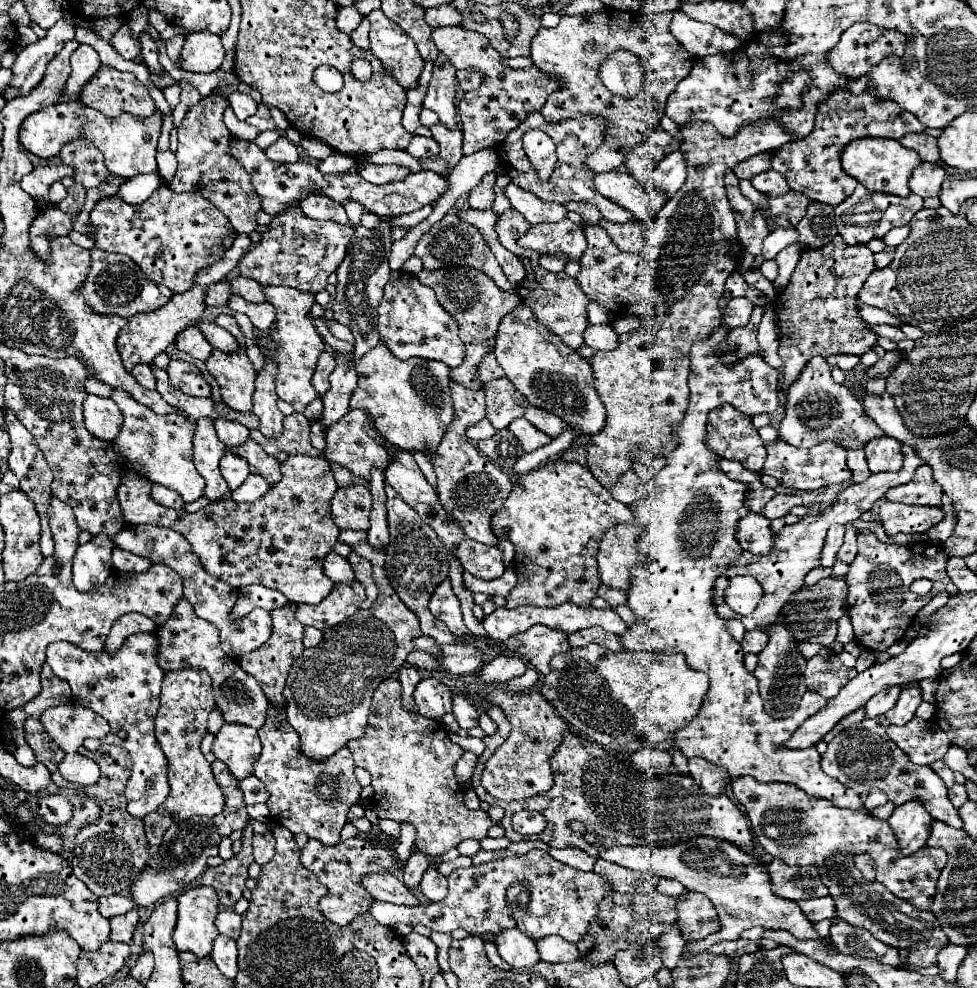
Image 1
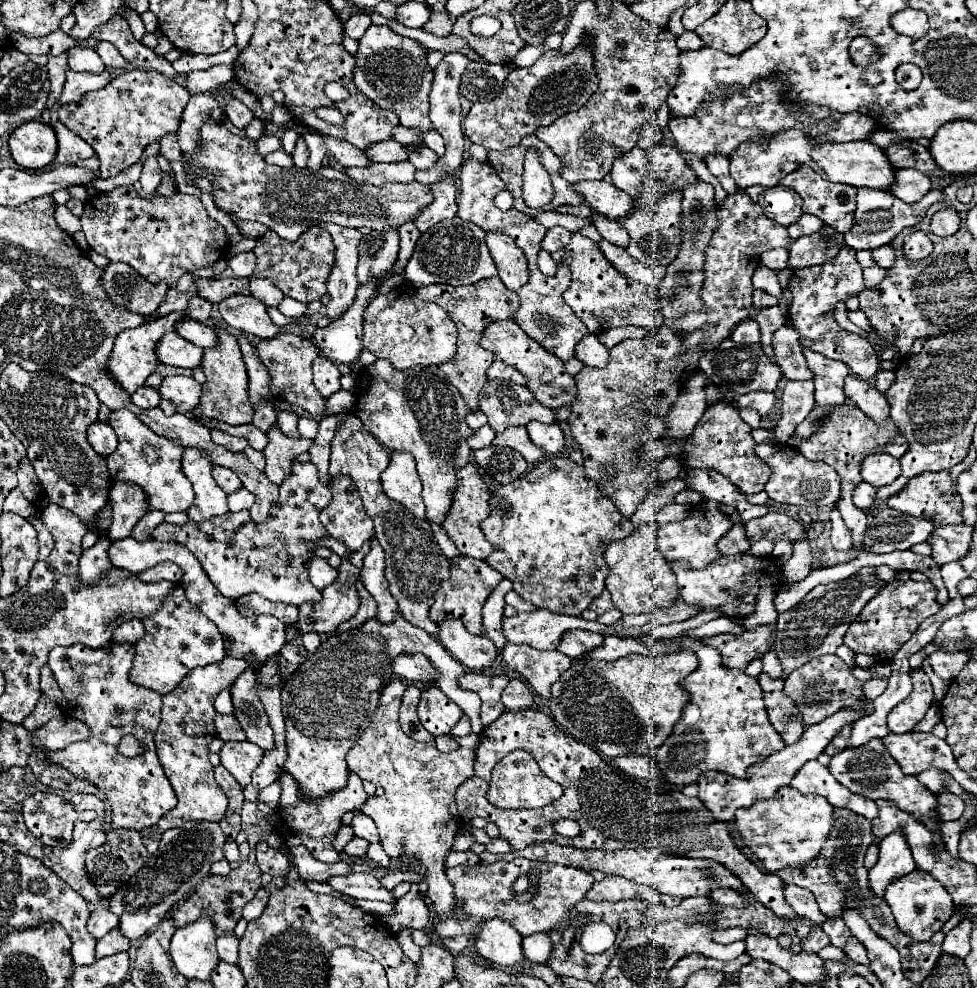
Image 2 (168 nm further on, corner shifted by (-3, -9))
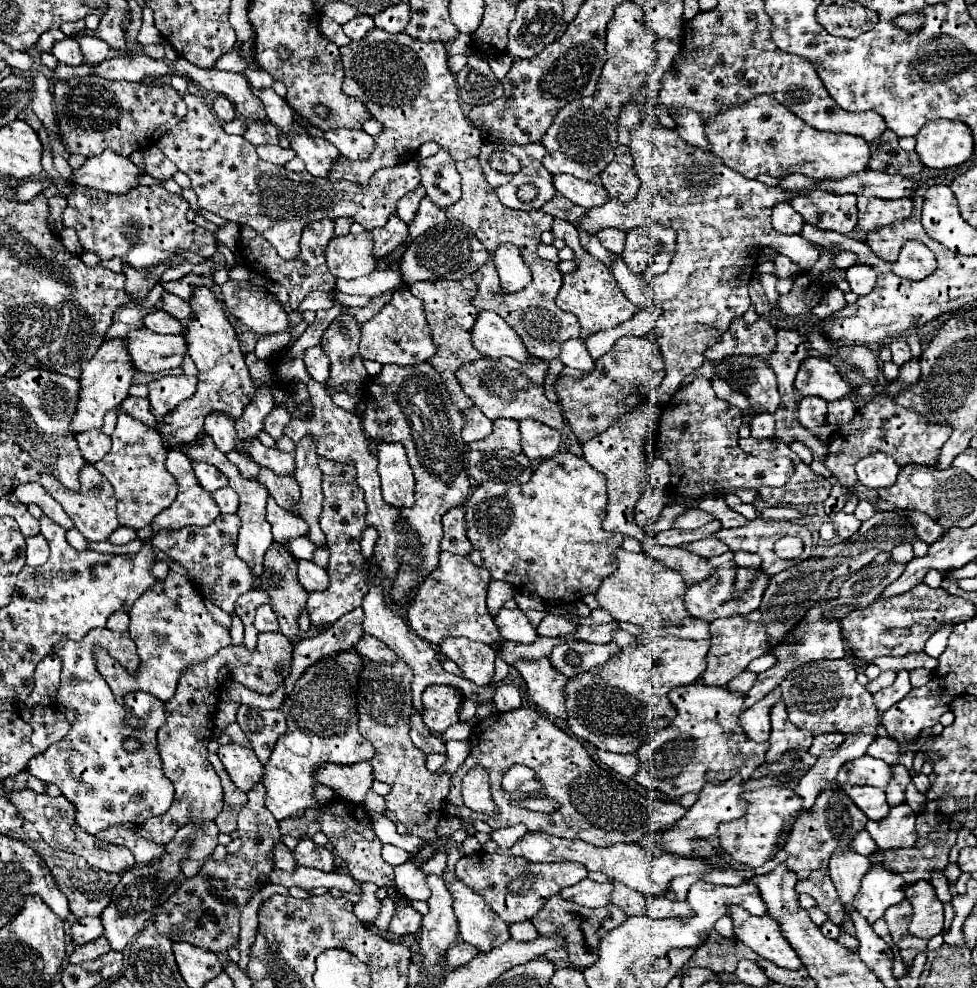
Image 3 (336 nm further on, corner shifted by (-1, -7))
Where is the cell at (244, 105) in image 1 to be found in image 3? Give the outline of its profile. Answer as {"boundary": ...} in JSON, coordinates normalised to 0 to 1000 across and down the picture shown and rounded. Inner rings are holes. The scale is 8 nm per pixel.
{"boundary":[[[223,97],[223,99],[219,101],[217,111],[219,111],[219,115],[221,115],[225,121],[229,121],[229,123],[235,123],[235,121],[242,119],[242,111],[240,111],[237,103],[235,103],[233,99],[229,99],[229,97]]]}

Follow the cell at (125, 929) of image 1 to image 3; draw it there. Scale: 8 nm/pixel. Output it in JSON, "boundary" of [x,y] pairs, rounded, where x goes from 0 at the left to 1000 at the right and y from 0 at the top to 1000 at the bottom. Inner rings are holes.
{"boundary":[[[102,947],[102,949],[98,949],[96,953],[90,953],[90,955],[86,955],[86,957],[80,957],[80,960],[72,966],[70,974],[72,974],[72,976],[82,976],[84,972],[96,972],[96,970],[108,966],[108,964],[113,964],[113,957],[108,955],[108,949]]]}

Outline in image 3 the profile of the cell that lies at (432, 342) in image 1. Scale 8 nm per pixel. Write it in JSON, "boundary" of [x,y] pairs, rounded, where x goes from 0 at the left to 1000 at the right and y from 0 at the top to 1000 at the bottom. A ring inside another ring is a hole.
{"boundary":[[[418,291],[407,294],[407,298],[403,296],[401,304],[381,324],[371,328],[368,334],[371,334],[371,342],[368,342],[368,362],[371,364],[420,370],[420,368],[436,366],[446,356],[446,350],[440,342],[436,318],[432,314],[432,306],[424,302]]]}

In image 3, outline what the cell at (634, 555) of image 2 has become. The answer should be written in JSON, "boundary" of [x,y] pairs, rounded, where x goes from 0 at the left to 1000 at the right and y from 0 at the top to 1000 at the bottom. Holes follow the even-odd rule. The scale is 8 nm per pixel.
{"boundary":[[[639,555],[631,557],[633,565],[633,577],[624,581],[612,595],[610,607],[614,615],[624,619],[628,628],[641,628],[647,632],[653,632],[657,636],[657,642],[651,644],[651,648],[635,656],[633,662],[626,662],[624,668],[616,674],[606,676],[604,680],[592,682],[581,688],[577,700],[579,700],[579,719],[581,719],[581,735],[585,743],[592,747],[606,751],[614,759],[622,761],[649,761],[659,751],[663,751],[673,739],[688,733],[692,719],[688,717],[684,709],[684,700],[690,694],[700,694],[706,690],[712,690],[716,682],[723,678],[723,662],[727,656],[727,638],[725,630],[706,626],[702,621],[700,613],[700,601],[702,601],[702,589],[698,587],[698,581],[682,575],[676,569],[669,569],[663,561],[647,561]]]}

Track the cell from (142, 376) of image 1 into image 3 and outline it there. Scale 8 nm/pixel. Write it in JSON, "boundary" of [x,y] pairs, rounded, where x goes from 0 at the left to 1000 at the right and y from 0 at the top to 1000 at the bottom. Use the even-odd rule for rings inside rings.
{"boundary":[[[131,401],[129,407],[125,407],[125,413],[123,413],[123,415],[129,417],[131,421],[143,425],[145,429],[149,429],[149,431],[154,431],[154,433],[160,431],[160,423],[156,421],[154,409],[151,409],[149,403],[135,403],[135,401]]]}

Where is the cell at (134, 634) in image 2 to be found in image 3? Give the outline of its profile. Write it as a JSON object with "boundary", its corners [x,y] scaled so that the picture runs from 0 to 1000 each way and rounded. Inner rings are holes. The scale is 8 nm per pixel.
{"boundary":[[[117,619],[108,630],[108,636],[119,640],[131,640],[131,634],[133,634],[133,623],[129,619]]]}

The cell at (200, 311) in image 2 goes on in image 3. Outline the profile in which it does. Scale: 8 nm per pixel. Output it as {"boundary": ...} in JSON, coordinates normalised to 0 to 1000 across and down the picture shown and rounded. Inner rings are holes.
{"boundary":[[[168,296],[168,300],[166,300],[166,314],[176,318],[182,324],[192,324],[197,320],[194,308],[178,298],[172,298],[172,296]]]}

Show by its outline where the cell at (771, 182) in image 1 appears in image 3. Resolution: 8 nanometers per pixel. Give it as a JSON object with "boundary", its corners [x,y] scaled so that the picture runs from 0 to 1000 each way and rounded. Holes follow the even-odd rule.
{"boundary":[[[796,206],[790,213],[790,231],[798,237],[819,237],[823,223],[809,206]]]}

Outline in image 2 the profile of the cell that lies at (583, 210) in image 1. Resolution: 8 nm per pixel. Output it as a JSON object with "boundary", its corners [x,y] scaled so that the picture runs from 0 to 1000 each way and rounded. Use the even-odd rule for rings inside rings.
{"boundary":[[[571,209],[569,215],[575,215],[575,217],[588,217],[588,219],[606,219],[606,213],[602,209]]]}

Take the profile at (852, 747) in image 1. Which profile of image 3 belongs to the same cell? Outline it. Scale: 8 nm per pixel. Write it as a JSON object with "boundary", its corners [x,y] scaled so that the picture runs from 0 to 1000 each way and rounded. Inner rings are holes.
{"boundary":[[[882,765],[862,775],[856,785],[856,791],[858,794],[868,791],[868,794],[880,794],[880,796],[886,794],[886,796],[897,796],[907,800],[911,785],[913,785],[913,779],[907,771],[897,769],[893,765]]]}

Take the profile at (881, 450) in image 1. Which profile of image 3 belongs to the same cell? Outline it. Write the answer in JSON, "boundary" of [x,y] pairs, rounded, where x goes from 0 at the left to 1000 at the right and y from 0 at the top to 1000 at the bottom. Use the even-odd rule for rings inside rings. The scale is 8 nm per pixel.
{"boundary":[[[890,460],[876,470],[876,480],[880,490],[895,496],[903,492],[913,492],[917,488],[919,478],[921,472],[909,460]]]}

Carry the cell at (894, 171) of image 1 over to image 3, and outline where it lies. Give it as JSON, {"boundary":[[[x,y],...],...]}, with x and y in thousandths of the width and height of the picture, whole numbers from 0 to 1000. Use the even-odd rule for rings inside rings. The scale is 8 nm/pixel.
{"boundary":[[[782,95],[759,107],[739,107],[739,115],[731,119],[731,123],[721,123],[721,128],[729,154],[737,158],[743,168],[764,180],[774,180],[778,176],[788,176],[794,180],[823,176],[835,182],[860,182],[868,176],[886,172],[890,162],[886,142],[872,136],[850,136],[825,128],[813,113]]]}

